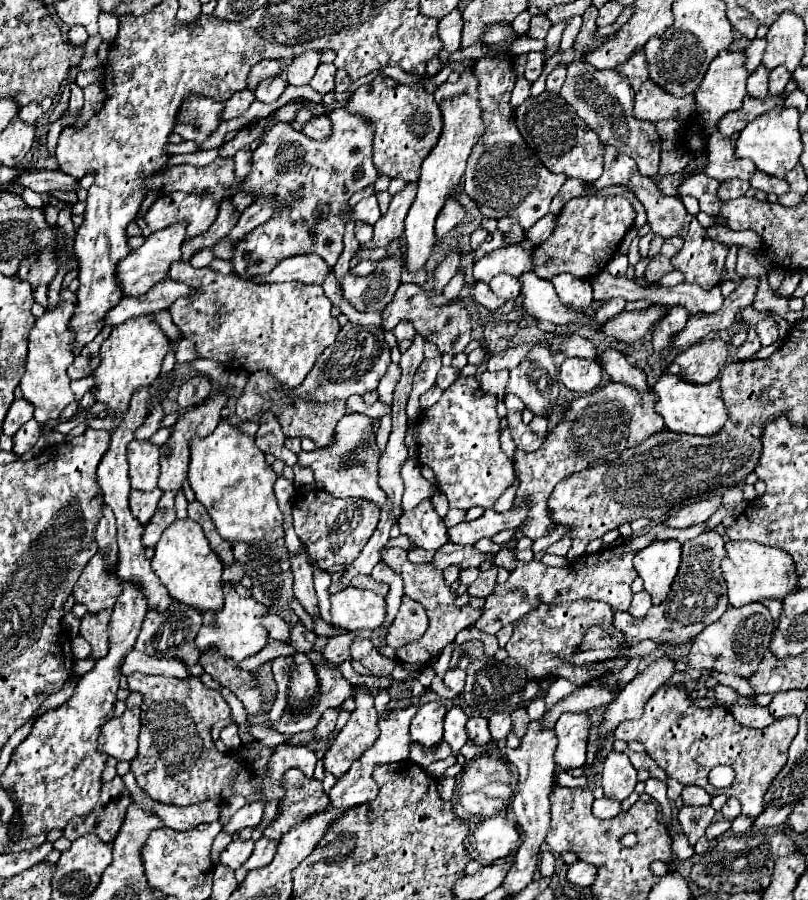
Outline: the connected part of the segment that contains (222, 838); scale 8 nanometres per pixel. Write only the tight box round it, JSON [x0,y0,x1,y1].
[211,832,233,864]

